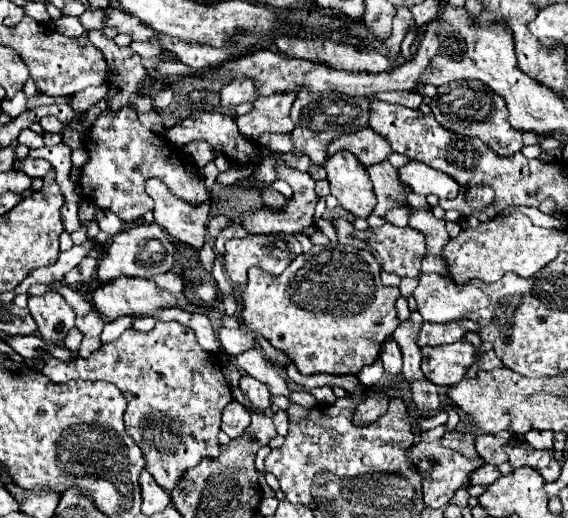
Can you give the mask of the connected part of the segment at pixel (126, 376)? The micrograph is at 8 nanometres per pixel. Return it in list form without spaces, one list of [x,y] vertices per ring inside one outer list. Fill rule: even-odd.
[[[156,322],[150,332],[126,330],[118,340],[110,344],[102,344],[88,358],[74,358],[64,362],[51,357],[42,372],[56,383],[69,380],[98,381],[106,380],[120,388],[124,398],[128,400],[128,408],[124,412],[126,434],[138,444],[142,456],[146,460],[146,470],[154,476],[156,484],[166,492],[172,492],[182,476],[200,464],[202,458],[218,458],[220,456],[220,414],[228,402],[232,402],[232,390],[222,376],[220,362],[214,354],[204,352],[204,348],[196,342],[194,332],[180,322]]]

